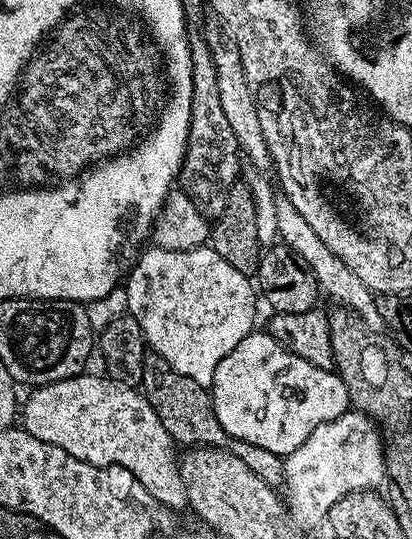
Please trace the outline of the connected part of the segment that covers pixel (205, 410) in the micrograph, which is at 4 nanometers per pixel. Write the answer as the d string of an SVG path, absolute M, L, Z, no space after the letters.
M165 371L157 393L150 392L148 399L155 415L159 415L159 423L163 423L163 427L167 427L167 431L173 436L174 442L178 446L204 447L230 453L243 459L243 463L247 463L247 467L251 467L251 471L255 471L255 475L259 475L259 479L263 479L263 483L274 487L284 486L284 460L276 453L263 451L263 447L255 447L251 443L247 443L243 439L235 439L230 433L223 431L213 410L213 398L210 390L206 386L195 383L195 379L187 379L178 373Z

